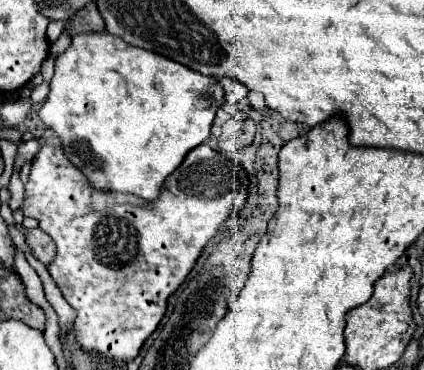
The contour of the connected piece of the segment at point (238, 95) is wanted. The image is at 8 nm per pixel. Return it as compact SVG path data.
M222 77L222 79L218 79L218 83L224 87L224 91L226 91L226 99L228 99L228 103L238 103L240 99L244 99L246 95L248 95L248 89L240 83L240 81L236 81L236 79L232 79L232 77Z

